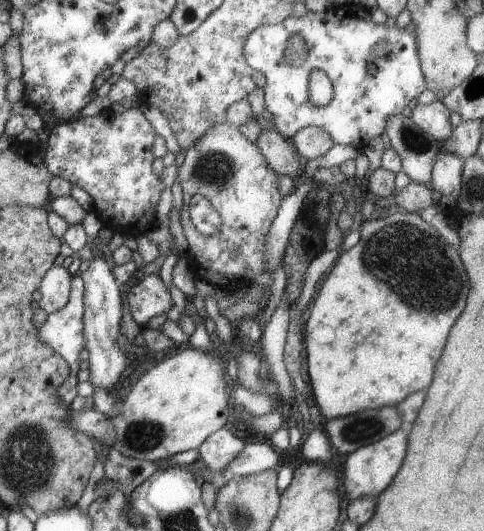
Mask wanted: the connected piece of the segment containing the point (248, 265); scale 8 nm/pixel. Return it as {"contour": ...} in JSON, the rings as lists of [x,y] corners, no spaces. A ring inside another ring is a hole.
{"contour":[[[214,124],[210,126],[202,138],[194,141],[194,144],[182,152],[182,164],[177,167],[175,181],[180,183],[182,192],[182,208],[180,208],[179,222],[186,239],[186,250],[184,256],[194,279],[200,279],[210,283],[214,288],[220,290],[233,291],[251,282],[252,278],[264,273],[262,264],[262,252],[268,229],[278,212],[281,195],[278,191],[278,176],[268,166],[266,159],[262,156],[259,148],[248,142],[237,127],[224,124]],[[194,193],[204,196],[210,201],[214,210],[220,214],[222,224],[220,230],[214,236],[202,236],[195,232],[191,226],[188,214],[189,200]]]}

